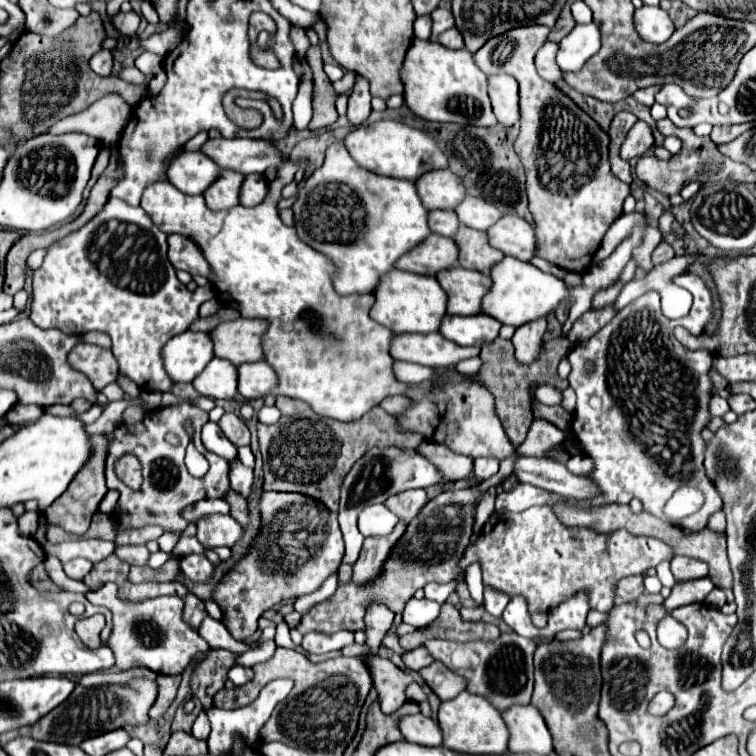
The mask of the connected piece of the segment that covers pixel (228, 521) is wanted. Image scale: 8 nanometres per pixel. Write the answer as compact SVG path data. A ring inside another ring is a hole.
M209 513L197 521L197 539L205 549L213 547L233 547L243 535L243 527L229 515Z

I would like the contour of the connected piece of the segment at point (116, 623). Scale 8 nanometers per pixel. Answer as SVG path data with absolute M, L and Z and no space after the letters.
M105 583L101 589L87 593L93 605L103 605L113 613L113 633L109 637L111 651L115 653L115 665L129 669L133 663L141 663L147 669L163 675L179 675L187 669L191 657L201 651L209 651L207 641L183 621L183 599L177 595L161 595L145 601L119 599L117 585Z

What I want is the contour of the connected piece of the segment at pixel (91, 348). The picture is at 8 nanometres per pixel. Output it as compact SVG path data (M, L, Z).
M77 343L75 349L71 349L71 353L67 355L67 361L75 371L83 373L97 391L101 391L109 383L115 383L119 373L113 353L99 345Z

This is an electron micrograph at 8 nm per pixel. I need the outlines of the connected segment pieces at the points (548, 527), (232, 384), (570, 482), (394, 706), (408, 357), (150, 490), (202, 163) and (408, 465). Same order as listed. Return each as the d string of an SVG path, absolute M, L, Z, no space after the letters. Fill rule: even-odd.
M531 507L521 513L493 513L483 527L479 539L471 543L459 559L461 573L455 581L463 581L465 569L473 563L481 565L483 585L497 589L509 599L523 597L529 613L555 609L575 593L585 591L591 609L609 611L615 599L619 579L629 575L643 575L647 569L657 567L673 553L655 537L631 535L625 529L613 533L597 533L587 527L565 527L555 513L543 507Z
M213 357L209 365L193 379L193 387L199 395L211 399L233 399L237 393L237 369L229 361Z
M519 457L513 473L521 483L531 483L563 497L593 499L599 495L599 487L589 477L573 475L565 465L545 457Z
M379 655L365 657L365 665L367 665L369 673L371 673L373 687L379 693L383 713L397 711L407 701L405 687L413 679L405 671L401 671L399 667L395 667L389 659L383 659Z
M399 333L391 339L391 357L425 367L447 367L479 355L479 347L459 347L439 333Z
M183 401L181 405L151 409L145 413L141 423L135 423L135 425L123 425L121 423L111 433L105 433L107 441L109 441L107 461L105 461L107 487L119 489L119 493L121 493L119 505L115 509L117 517L119 517L119 529L157 523L157 525L163 525L165 531L183 531L187 527L187 521L183 521L179 515L183 507L195 505L201 499L223 497L223 493L229 491L229 463L225 459L221 459L219 455L207 451L201 441L201 430L203 425L209 421L208 415L207 411L199 409L197 405L191 405L191 401ZM187 419L191 419L193 427L195 427L193 439L189 439L189 435L183 429L183 421L187 421ZM167 433L175 433L179 437L179 441L181 441L179 447L173 447L165 441ZM189 443L193 443L195 449L199 453L203 453L205 459L209 461L209 471L201 479L191 477L187 467L185 467L183 459L185 459L185 449ZM125 453L137 455L141 465L143 465L143 485L139 491L129 489L123 481L117 479L117 475L113 471L113 463ZM151 513L155 513L155 517L151 517Z
M181 151L169 163L167 181L187 195L201 195L219 177L219 171L219 165L201 151Z
M375 447L371 451L367 451L353 467L351 471L345 475L343 483L341 483L341 499L339 499L339 525L345 537L345 555L341 563L349 563L353 565L359 557L361 545L363 545L363 535L357 529L357 515L359 515L359 507L367 505L367 503L381 503L391 495L397 495L401 491L407 489L419 489L419 487L431 487L441 483L443 479L439 477L439 471L435 471L435 467L425 461L425 457L417 455L413 449L397 449L397 447Z

